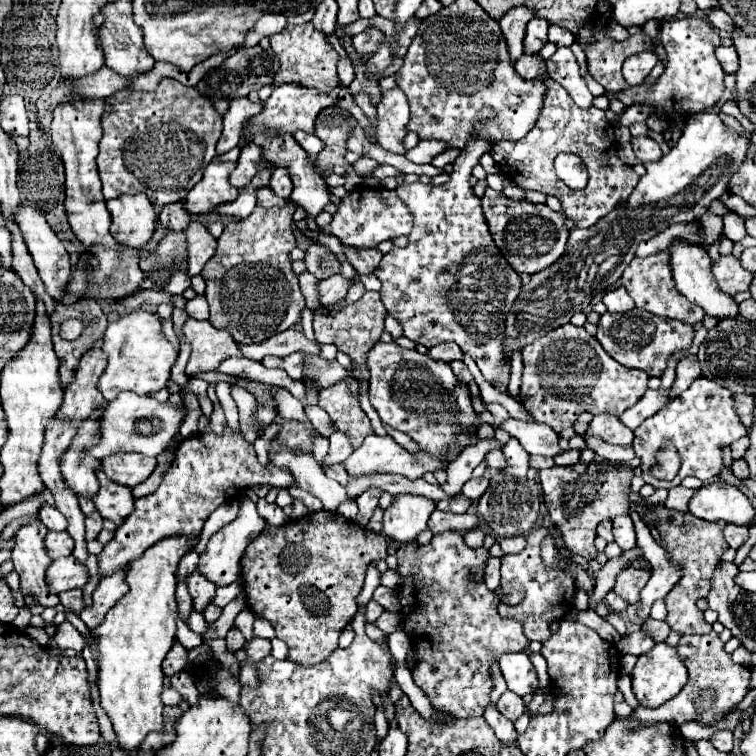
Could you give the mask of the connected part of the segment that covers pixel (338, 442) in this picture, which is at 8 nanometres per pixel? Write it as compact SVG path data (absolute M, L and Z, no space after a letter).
M340 430L332 432L332 436L328 440L330 440L330 452L326 454L322 466L342 464L348 458L348 454L354 450L352 444L350 444L350 440L348 440L348 436L344 432L340 432Z

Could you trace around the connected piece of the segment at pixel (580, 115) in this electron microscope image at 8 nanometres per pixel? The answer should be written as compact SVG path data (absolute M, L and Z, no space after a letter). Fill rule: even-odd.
M550 82L536 126L522 140L516 142L502 140L496 142L496 146L492 146L490 150L494 162L500 164L502 172L518 188L530 188L530 190L540 190L544 194L554 194L562 202L564 214L578 228L594 226L600 218L604 218L614 210L616 202L626 200L636 188L638 184L636 172L632 170L632 166L624 164L616 152L618 152L618 142L614 138L614 126L606 120L604 112L594 106L586 110L578 108L558 82ZM560 152L570 152L582 158L590 176L586 188L572 190L556 176L554 158Z

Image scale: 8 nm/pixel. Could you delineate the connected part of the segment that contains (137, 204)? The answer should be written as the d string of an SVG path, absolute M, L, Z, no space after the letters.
M144 192L120 194L118 198L106 200L108 212L112 214L110 232L116 242L140 248L152 236L156 228L156 214Z

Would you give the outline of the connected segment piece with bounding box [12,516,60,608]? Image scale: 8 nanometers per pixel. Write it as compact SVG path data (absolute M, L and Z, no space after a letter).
M34 516L28 524L18 528L14 534L14 550L12 562L14 570L20 574L20 590L22 594L34 594L36 602L42 606L56 606L58 596L50 594L44 582L44 574L48 564L52 562L44 550L44 534L48 528L40 524L40 518Z

